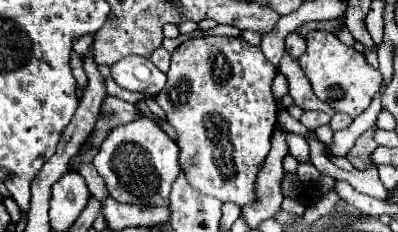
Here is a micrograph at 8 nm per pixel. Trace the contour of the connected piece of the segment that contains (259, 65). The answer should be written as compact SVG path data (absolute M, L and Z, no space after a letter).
M193 37L173 51L167 85L157 95L157 103L179 135L179 163L185 163L189 183L193 183L197 191L221 201L233 201L239 207L255 199L255 177L271 149L271 133L277 123L277 103L271 93L275 73L277 69L265 59L263 51L239 37Z

